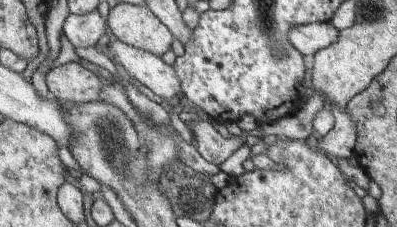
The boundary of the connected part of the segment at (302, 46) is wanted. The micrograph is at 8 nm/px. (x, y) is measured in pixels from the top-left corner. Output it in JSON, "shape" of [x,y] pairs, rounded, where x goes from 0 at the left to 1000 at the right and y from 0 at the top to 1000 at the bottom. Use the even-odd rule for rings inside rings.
{"shape":[[[834,93],[793,97],[738,115],[720,137],[720,167],[758,242],[793,242],[849,176],[854,137],[839,119]]]}

